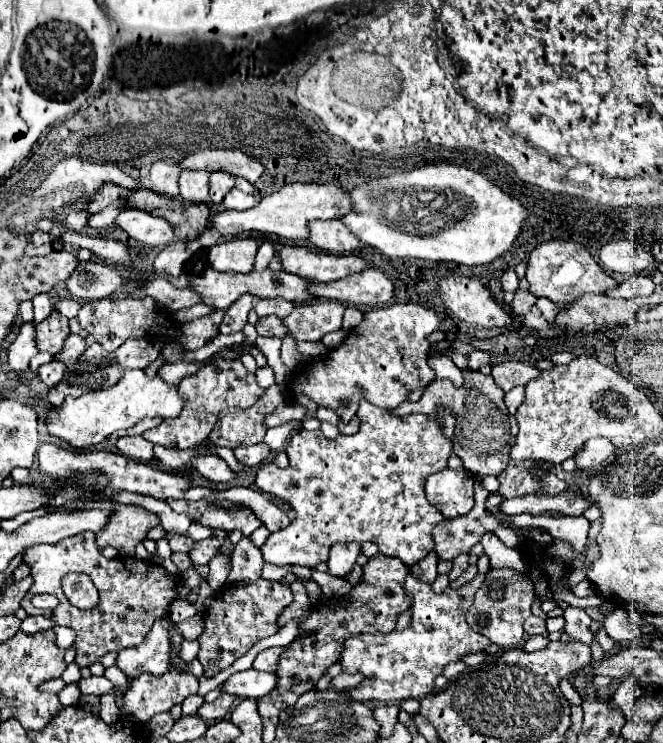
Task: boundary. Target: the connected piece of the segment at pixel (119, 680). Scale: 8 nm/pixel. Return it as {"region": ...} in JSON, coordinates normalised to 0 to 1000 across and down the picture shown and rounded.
{"region":[[[166,896],[166,899],[160,899],[157,910],[160,910],[178,929],[184,929],[184,934],[187,934],[187,931],[193,929],[193,923],[196,923],[196,913],[193,913],[178,896]]]}

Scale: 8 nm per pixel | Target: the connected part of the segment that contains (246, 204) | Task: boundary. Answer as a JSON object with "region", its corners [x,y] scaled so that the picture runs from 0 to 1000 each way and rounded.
{"region":[[[350,253],[344,261],[341,261],[341,266],[338,266],[338,280],[344,280],[344,283],[374,283],[374,280],[380,280],[380,277],[386,277],[389,275],[389,264],[383,264],[383,261],[371,261],[371,258],[365,258],[365,256],[359,256],[359,253]]]}

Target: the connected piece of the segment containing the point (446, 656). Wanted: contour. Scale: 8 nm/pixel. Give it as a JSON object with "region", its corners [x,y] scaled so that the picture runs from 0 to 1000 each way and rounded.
{"region":[[[621,770],[609,781],[609,797],[621,805],[618,845],[594,848],[588,853],[543,853],[519,864],[519,880],[513,883],[516,904],[543,907],[546,918],[537,929],[525,929],[534,942],[570,942],[603,945],[612,939],[637,942],[655,931],[655,915],[679,891],[691,891],[706,880],[730,878],[742,864],[709,848],[703,824],[712,816],[718,794],[730,786],[730,773],[718,773],[694,791],[673,791],[658,799],[652,786],[621,778]]]}

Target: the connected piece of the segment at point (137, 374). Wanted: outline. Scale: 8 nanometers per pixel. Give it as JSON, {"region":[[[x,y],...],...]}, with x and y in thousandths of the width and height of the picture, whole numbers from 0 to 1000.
{"region":[[[190,498],[187,506],[166,522],[136,525],[121,536],[103,533],[94,549],[81,549],[69,557],[72,581],[100,592],[115,603],[133,603],[136,598],[154,595],[175,579],[190,579],[202,573],[214,563],[265,563],[278,546],[278,536],[271,536],[268,517],[253,517],[241,503],[223,506],[217,498]]]}

